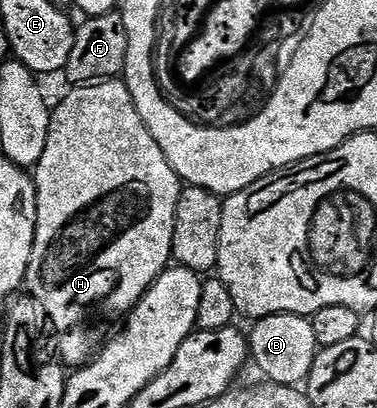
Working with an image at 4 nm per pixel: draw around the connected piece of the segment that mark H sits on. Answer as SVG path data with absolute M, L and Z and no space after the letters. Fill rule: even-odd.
M122 80L74 87L69 92L69 96L51 110L48 139L43 155L33 167L33 177L35 179L35 195L37 196L37 224L35 225L35 243L31 253L31 263L27 269L25 286L30 297L36 298L41 304L41 308L45 308L50 325L54 329L56 326L59 330L75 330L60 344L60 352L58 351L58 353L68 367L71 365L71 368L78 368L84 365L93 354L90 336L79 329L94 314L108 314L111 318L120 317L119 319L130 314L132 308L143 299L144 292L163 275L164 270L168 269L169 263L172 261L171 241L173 240L173 224L177 212L181 179L177 176L177 172L173 172L169 160L165 160L165 152L161 152L161 148L157 148L157 140L153 140L145 120L141 120L141 112L137 112L137 104L133 104L133 96L129 92L126 82Z

